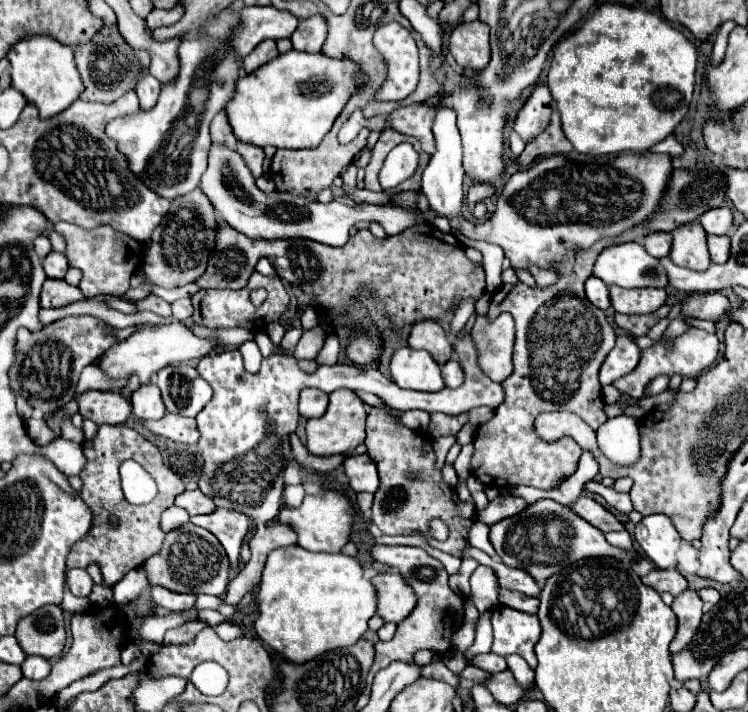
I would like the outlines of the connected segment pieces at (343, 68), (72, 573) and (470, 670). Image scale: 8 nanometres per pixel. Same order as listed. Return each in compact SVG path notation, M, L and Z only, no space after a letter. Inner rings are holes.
M322 15L302 19L290 37L296 51L290 49L288 53L278 55L276 59L268 61L260 69L240 77L234 83L234 95L226 103L226 117L238 141L250 143L256 147L270 145L276 149L306 149L306 147L316 147L322 141L322 137L330 131L334 119L340 115L344 103L348 101L348 95L352 95L352 87L360 83L360 75L352 71L352 63L328 59L326 55L318 53L324 39L326 39L326 23Z
M68 569L66 585L72 591L72 595L76 595L76 597L88 597L92 587L94 587L86 569Z
M466 665L466 669L458 675L458 679L460 679L460 689L472 689L474 683L482 683L484 679L488 679L488 673L480 671L474 665Z

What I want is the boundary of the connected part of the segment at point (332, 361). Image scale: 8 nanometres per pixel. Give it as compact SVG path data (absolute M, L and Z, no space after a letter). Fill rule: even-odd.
M329 334L323 348L316 357L316 361L319 365L335 365L341 350L337 335Z

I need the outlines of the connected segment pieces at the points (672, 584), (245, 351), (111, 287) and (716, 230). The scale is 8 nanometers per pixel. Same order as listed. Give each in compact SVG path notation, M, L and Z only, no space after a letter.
M652 569L648 575L642 577L642 581L656 589L658 593L662 591L668 591L670 595L680 595L682 591L686 591L688 587L688 581L676 571L676 569Z
M244 341L238 351L242 353L244 357L244 367L250 371L250 373L256 373L260 369L260 361L262 361L262 353L258 349L258 345L254 341Z
M56 223L54 229L66 239L66 257L70 267L78 267L84 277L82 283L78 285L84 295L88 297L96 297L96 295L124 295L130 289L130 279L132 275L138 271L140 263L130 261L130 239L116 231L110 225L100 225L94 229L84 229L84 227L76 227L72 223Z
M722 205L722 207L706 211L704 215L700 215L700 225L704 227L706 233L728 235L730 229L732 229L732 211L730 211L730 207Z

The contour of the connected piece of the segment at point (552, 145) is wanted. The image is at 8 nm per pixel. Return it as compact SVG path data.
M552 113L550 127L544 131L544 135L536 137L532 143L526 143L526 149L524 149L522 157L518 159L518 163L528 167L542 155L556 155L556 153L564 155L570 151L572 151L572 143L568 143L568 139L564 137L564 131L560 125L560 115Z

